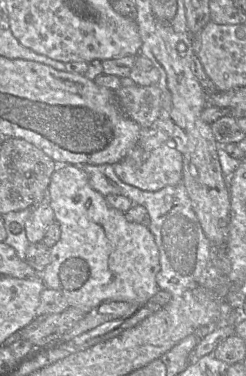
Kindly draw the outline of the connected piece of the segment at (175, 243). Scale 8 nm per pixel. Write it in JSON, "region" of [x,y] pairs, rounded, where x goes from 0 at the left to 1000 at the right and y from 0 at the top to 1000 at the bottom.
{"region":[[[341,436],[329,447],[350,457],[366,492],[419,521],[500,519],[541,543],[577,545],[602,561],[606,612],[626,625],[646,660],[650,721],[634,747],[654,771],[683,774],[699,785],[732,785],[756,771],[809,761],[841,769],[915,755],[902,660],[866,657],[837,630],[748,487],[675,495],[646,508],[585,508],[504,487],[467,460],[455,436]]]}

